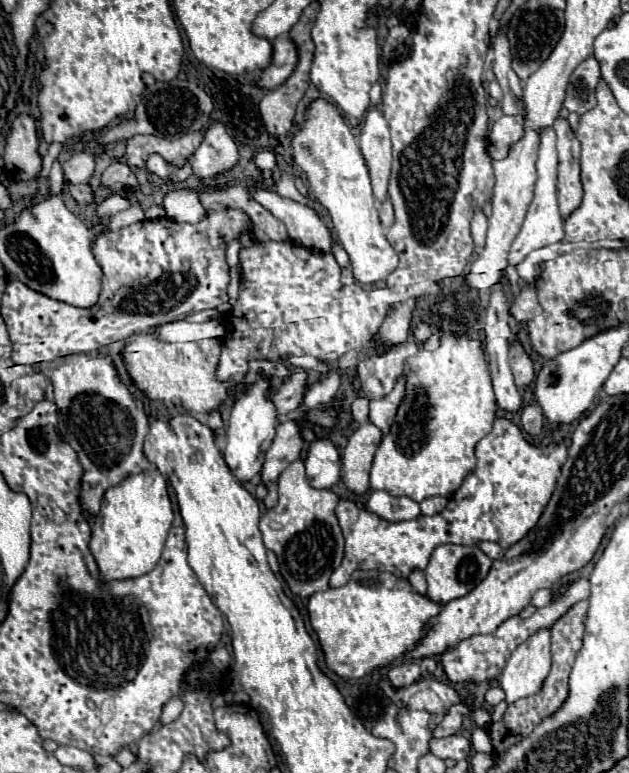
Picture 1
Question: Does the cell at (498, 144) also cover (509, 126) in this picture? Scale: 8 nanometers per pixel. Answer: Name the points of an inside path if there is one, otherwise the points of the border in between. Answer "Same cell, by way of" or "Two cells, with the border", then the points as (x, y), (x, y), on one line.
Same cell, by way of (501, 135)

